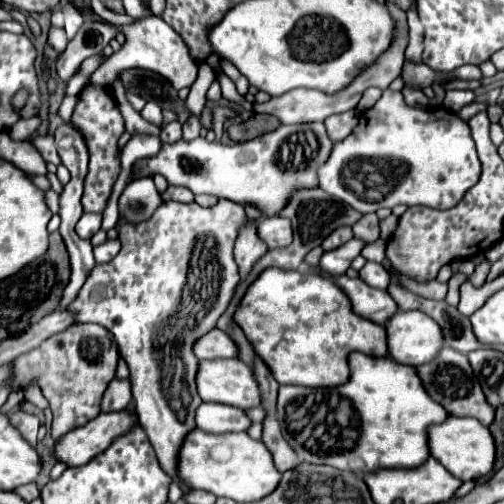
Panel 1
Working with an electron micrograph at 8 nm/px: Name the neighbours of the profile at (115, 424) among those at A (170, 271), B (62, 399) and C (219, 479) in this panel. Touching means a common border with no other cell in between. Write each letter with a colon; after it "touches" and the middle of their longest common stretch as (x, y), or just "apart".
A: touches (137, 416)
B: touches (79, 427)
C: apart

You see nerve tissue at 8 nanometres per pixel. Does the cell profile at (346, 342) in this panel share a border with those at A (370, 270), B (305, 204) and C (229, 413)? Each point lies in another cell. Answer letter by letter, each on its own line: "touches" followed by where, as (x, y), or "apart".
A: apart
B: touches (281, 268)
C: apart

